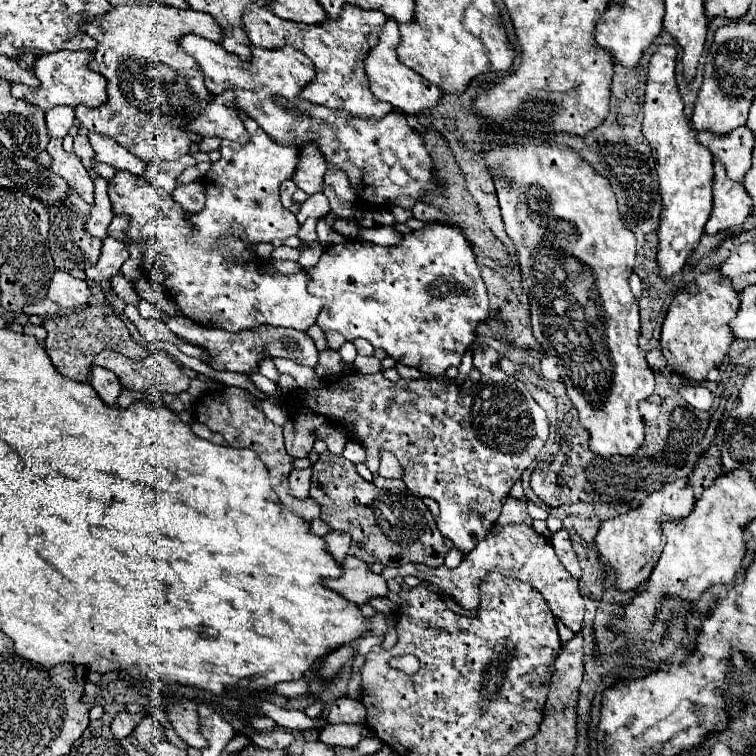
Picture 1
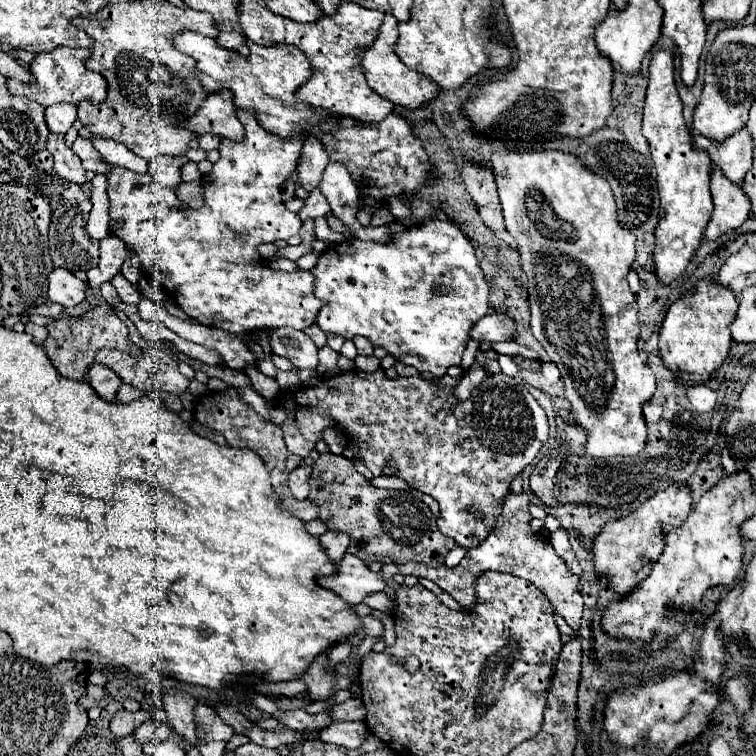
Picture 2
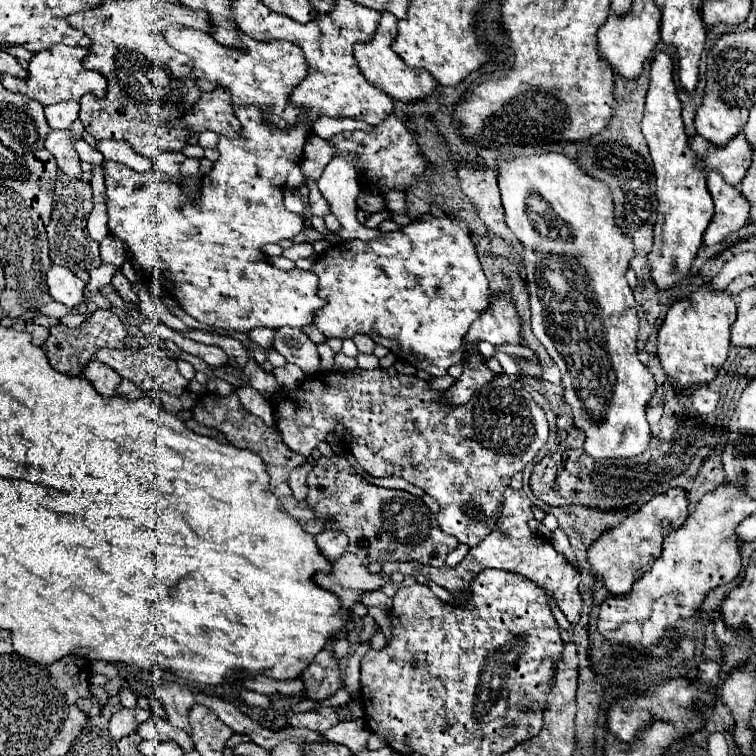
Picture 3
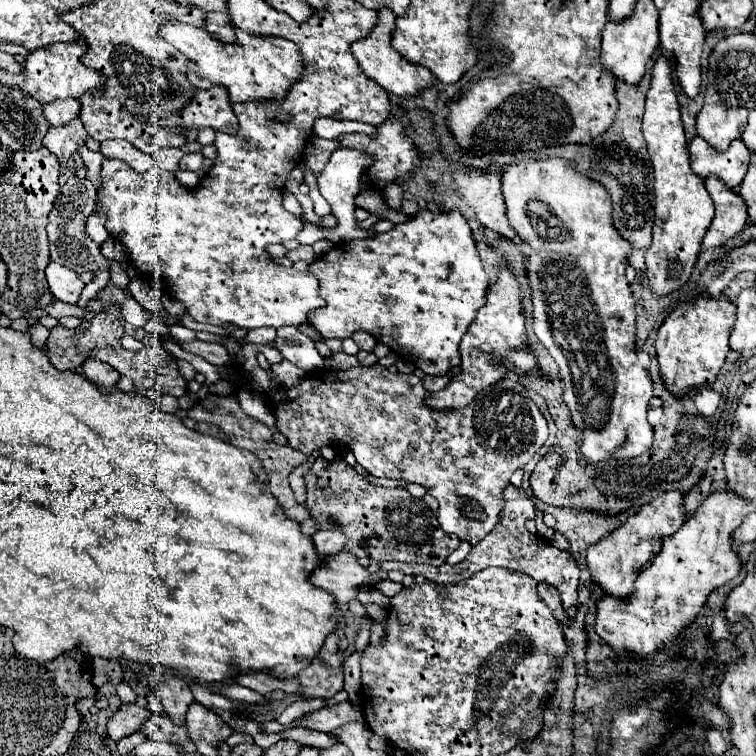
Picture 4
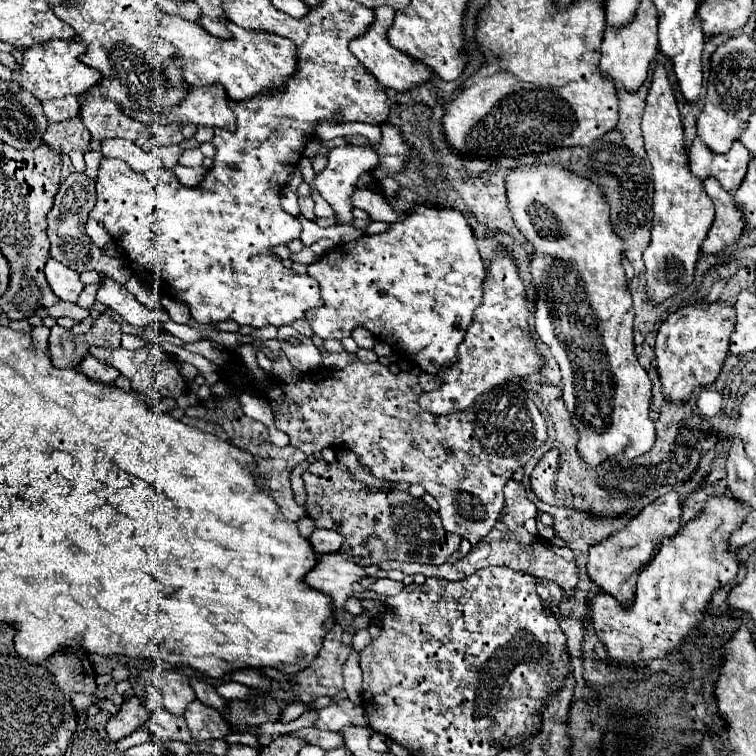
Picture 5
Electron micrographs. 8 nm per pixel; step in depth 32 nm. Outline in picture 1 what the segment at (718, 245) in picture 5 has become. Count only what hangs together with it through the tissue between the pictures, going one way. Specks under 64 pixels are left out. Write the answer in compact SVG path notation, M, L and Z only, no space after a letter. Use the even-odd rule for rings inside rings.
M714 162L714 208L710 220L706 222L706 234L716 236L728 228L740 226L752 212L752 200L740 182L734 182L726 176L720 162Z

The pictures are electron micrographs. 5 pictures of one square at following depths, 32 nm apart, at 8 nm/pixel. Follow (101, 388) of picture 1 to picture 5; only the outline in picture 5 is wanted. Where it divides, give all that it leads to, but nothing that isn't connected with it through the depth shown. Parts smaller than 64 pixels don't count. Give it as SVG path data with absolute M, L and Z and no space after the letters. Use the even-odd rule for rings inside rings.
M90 354L80 362L80 372L84 372L92 380L98 380L98 382L104 382L104 384L110 384L120 376L116 372L116 368L104 364L102 360L98 360L98 358L90 356Z

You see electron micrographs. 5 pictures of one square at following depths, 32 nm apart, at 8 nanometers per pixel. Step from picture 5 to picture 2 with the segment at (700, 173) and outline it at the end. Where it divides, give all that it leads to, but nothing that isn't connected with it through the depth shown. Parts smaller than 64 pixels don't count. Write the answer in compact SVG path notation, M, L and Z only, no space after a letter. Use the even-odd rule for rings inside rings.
M744 128L724 142L714 142L702 134L696 134L694 148L706 152L710 156L710 164L718 166L734 184L742 184L748 168L752 166L754 144Z

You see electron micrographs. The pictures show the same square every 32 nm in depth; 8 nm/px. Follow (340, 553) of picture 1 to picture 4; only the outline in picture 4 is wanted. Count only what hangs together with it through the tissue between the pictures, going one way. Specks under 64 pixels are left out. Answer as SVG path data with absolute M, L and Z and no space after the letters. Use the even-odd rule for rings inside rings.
M318 530L312 536L312 542L316 546L316 552L320 556L332 556L338 554L346 542L346 536L338 530Z

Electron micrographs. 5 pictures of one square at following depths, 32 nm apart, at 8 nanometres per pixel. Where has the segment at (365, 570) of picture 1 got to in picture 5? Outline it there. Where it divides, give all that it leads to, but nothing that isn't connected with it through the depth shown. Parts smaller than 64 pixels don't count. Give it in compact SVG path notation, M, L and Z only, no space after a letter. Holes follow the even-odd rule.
M336 552L332 556L320 556L318 564L306 574L304 582L330 596L336 608L342 608L344 600L352 592L352 584L362 576L366 576L364 568L360 568L348 556Z

